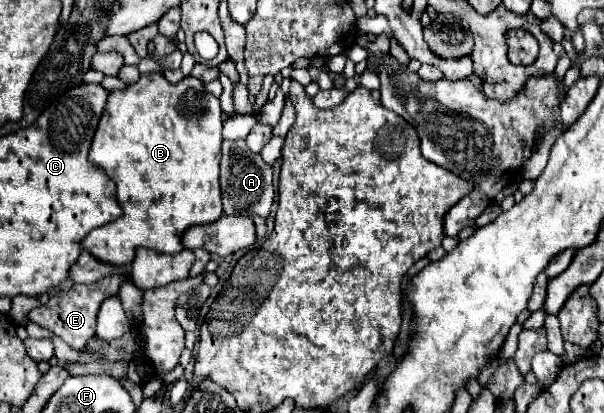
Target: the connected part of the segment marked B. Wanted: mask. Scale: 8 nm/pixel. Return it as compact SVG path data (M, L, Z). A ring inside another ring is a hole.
M162 72L142 74L140 80L124 90L110 90L102 120L98 122L92 146L90 162L106 172L118 188L118 202L122 208L122 218L92 230L84 240L82 248L96 256L100 262L114 266L128 266L134 260L134 248L146 246L160 252L180 252L180 236L200 224L212 224L222 216L222 200L218 186L218 164L220 164L220 144L222 144L222 124L224 112L220 100L206 92L204 82L186 76L178 84L170 84Z

